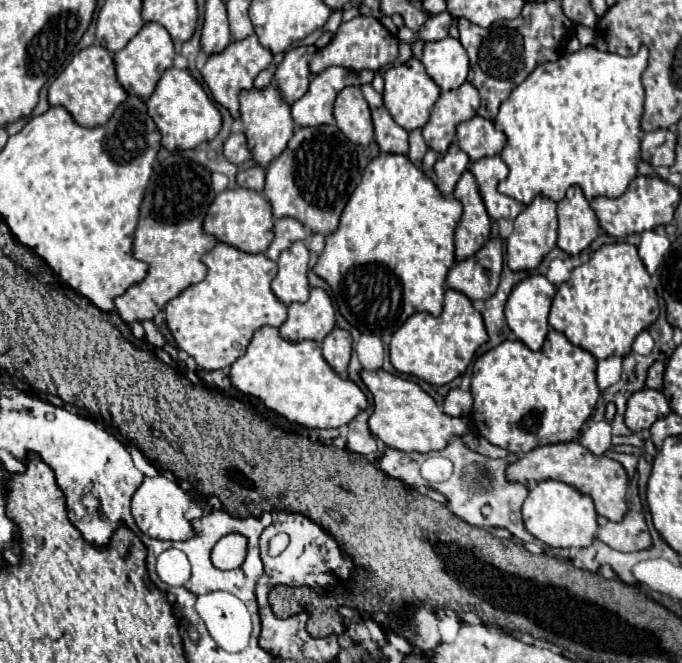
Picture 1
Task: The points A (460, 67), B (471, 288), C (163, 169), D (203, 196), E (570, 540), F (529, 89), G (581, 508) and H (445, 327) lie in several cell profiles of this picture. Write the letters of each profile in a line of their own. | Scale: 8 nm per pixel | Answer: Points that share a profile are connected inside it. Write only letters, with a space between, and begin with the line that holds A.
A
B
C D
E G
F
H

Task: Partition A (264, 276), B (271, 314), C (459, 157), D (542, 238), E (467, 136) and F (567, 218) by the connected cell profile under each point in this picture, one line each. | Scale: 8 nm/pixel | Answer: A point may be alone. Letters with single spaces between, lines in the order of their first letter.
A B
C
D
E
F

